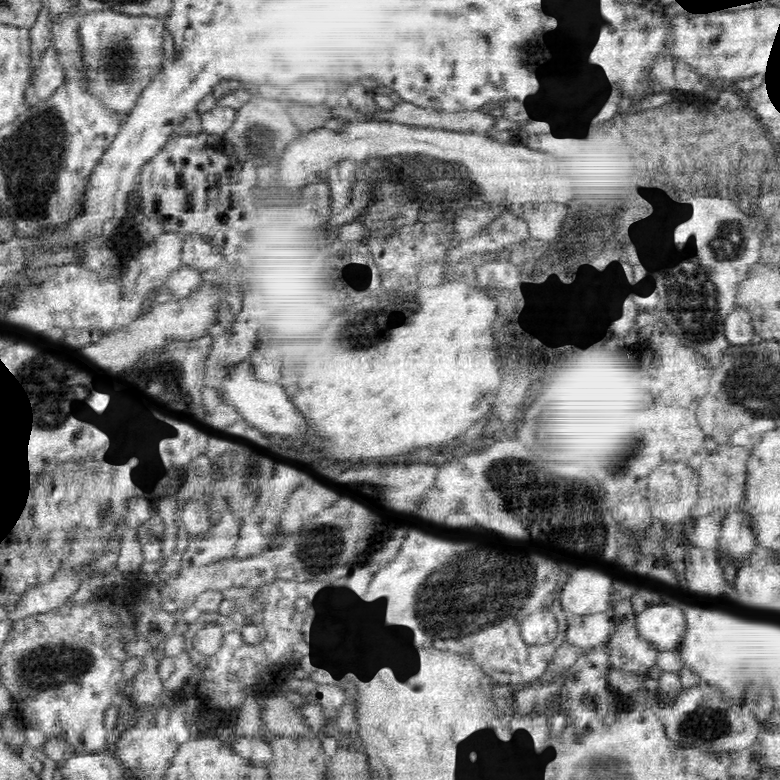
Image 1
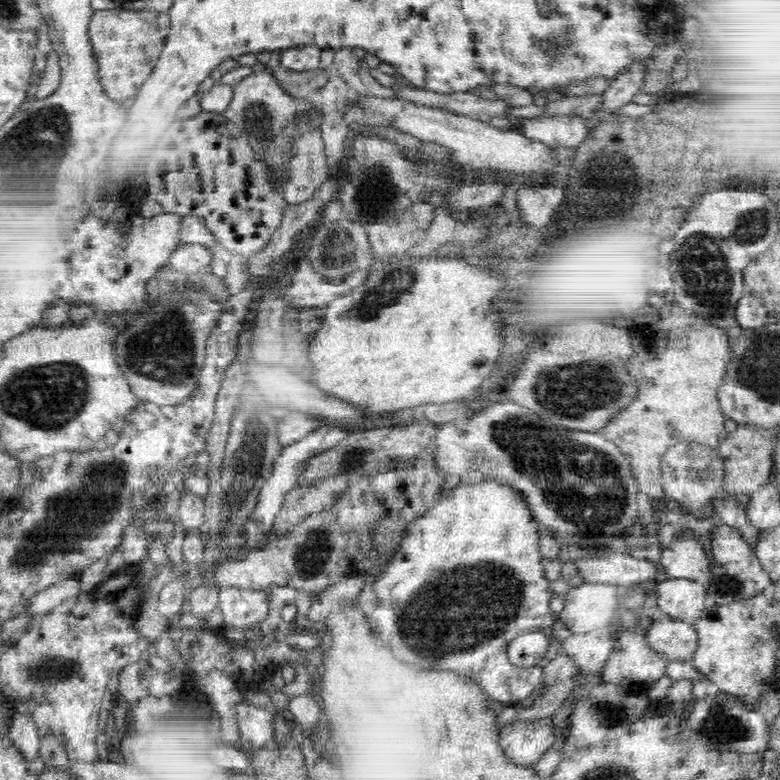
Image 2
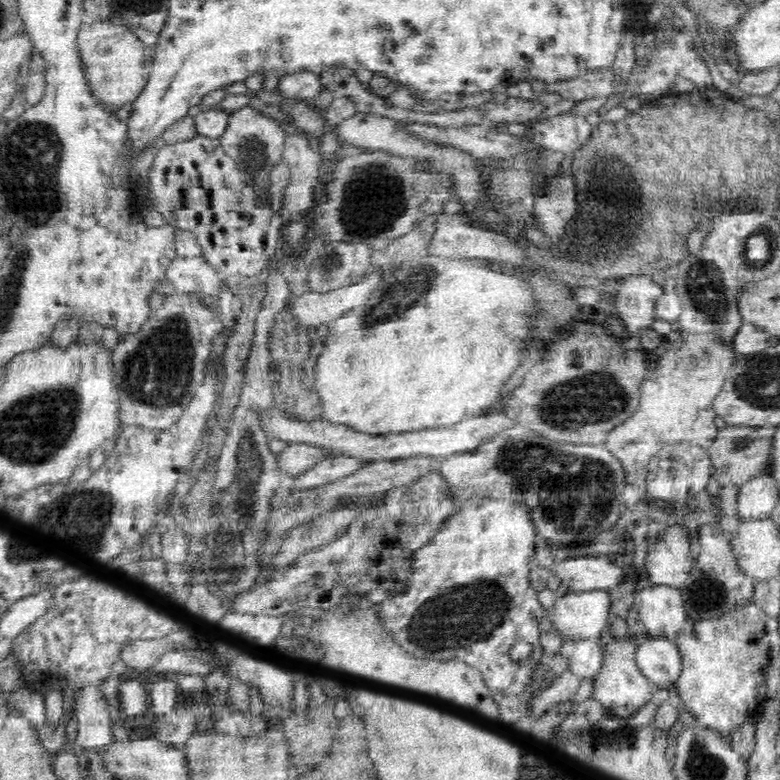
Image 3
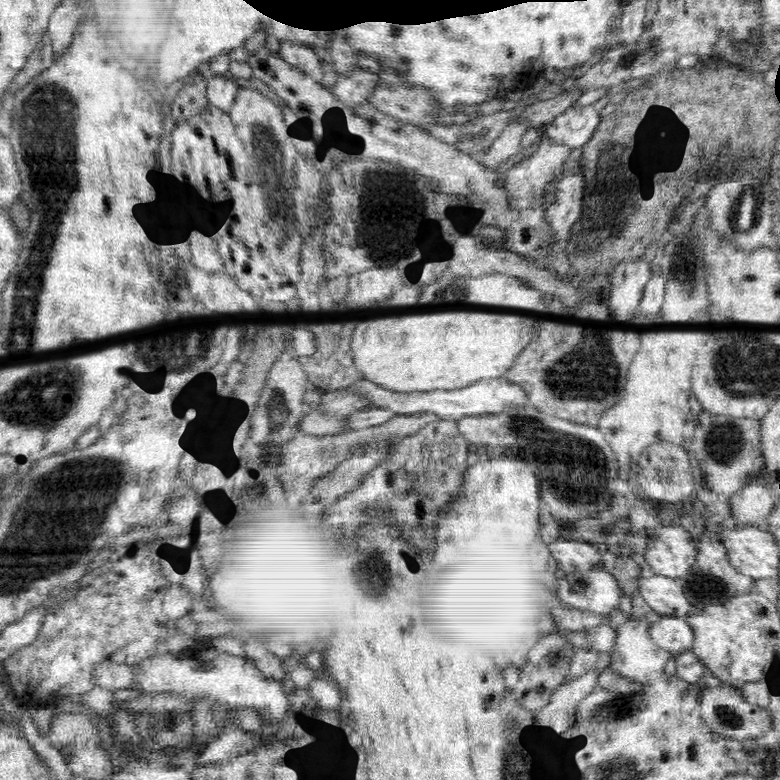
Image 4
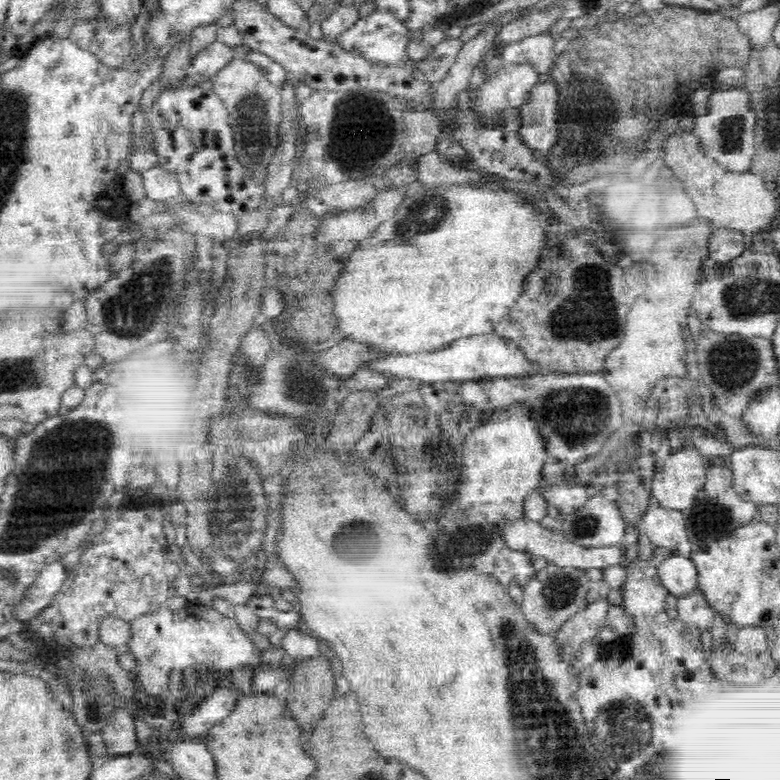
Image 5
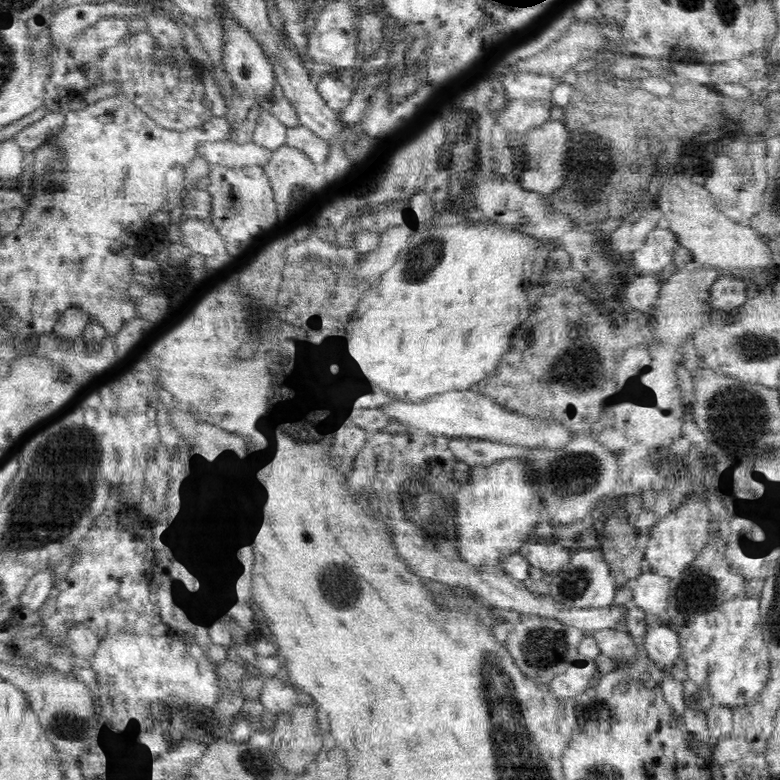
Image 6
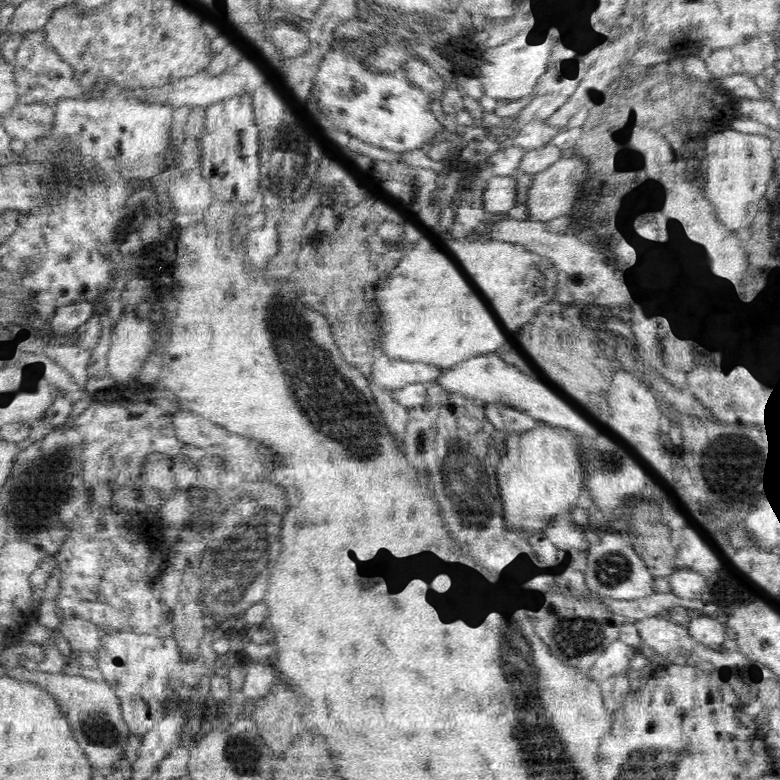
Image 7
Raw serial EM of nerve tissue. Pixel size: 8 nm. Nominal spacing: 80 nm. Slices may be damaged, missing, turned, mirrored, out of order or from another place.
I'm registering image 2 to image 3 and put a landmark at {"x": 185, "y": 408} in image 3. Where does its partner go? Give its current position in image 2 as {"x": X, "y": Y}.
{"x": 191, "y": 377}

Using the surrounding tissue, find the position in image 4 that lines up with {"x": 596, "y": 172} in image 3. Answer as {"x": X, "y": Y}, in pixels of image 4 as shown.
{"x": 600, "y": 167}

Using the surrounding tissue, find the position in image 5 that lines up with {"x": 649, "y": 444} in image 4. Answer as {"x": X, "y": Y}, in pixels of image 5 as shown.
{"x": 653, "y": 379}

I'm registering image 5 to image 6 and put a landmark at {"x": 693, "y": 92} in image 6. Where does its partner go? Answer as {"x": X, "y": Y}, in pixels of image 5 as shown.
{"x": 677, "y": 19}

